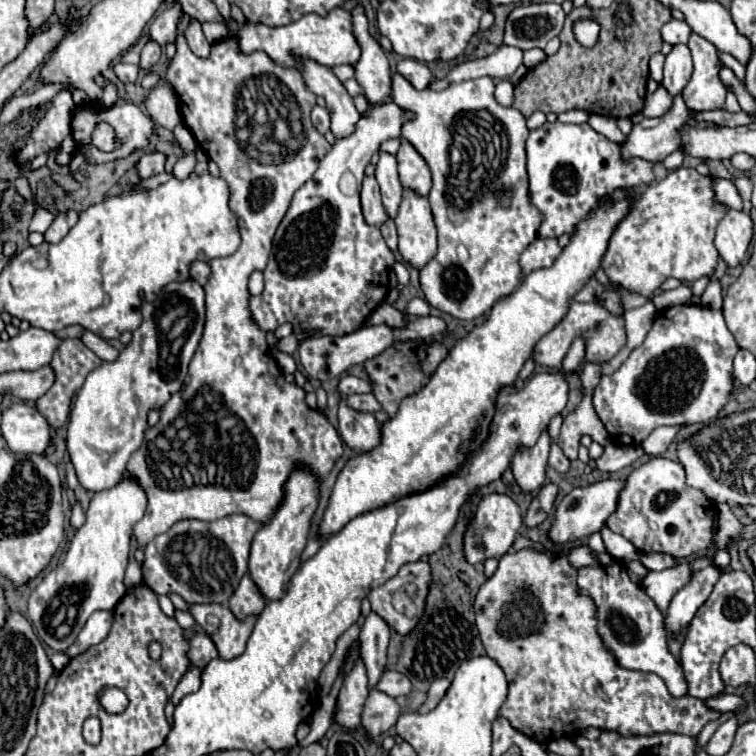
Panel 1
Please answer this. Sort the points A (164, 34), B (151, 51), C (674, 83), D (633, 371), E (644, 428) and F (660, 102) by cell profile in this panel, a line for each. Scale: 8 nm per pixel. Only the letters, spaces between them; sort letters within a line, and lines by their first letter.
A
B
C
D E
F

